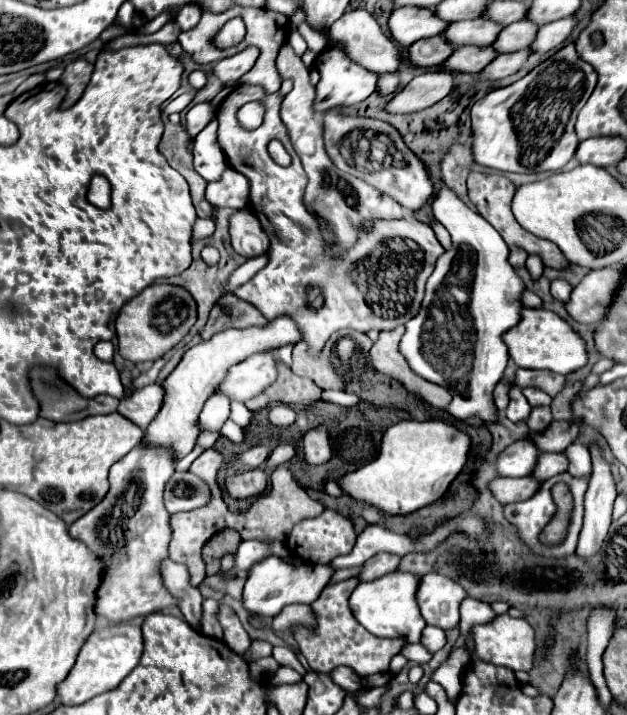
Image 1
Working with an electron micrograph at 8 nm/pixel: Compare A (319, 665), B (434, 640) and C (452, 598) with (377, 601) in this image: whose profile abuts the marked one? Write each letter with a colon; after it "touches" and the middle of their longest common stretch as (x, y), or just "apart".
A: touches (363, 626)
B: touches (421, 633)
C: touches (416, 603)

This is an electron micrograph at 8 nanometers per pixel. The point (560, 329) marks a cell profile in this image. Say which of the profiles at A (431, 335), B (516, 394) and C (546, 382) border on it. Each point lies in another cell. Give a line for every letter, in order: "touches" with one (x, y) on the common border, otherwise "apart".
A: touches (506, 330)
B: apart
C: touches (543, 368)

